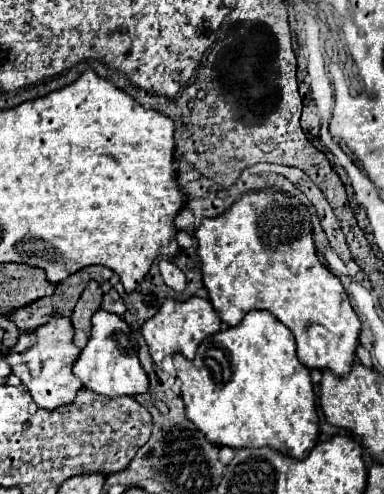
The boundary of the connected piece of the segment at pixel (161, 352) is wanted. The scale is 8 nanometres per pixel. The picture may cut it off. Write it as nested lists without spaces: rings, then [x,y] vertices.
[[[194,296],[186,302],[176,302],[172,298],[166,298],[166,302],[158,310],[158,314],[142,326],[142,334],[148,344],[150,356],[156,364],[160,364],[166,356],[172,356],[172,354],[182,354],[184,358],[192,360],[196,356],[200,342],[204,338],[216,334],[220,330],[220,324],[222,324],[222,320],[208,300]]]

